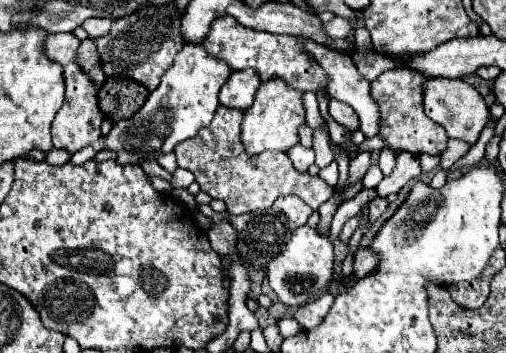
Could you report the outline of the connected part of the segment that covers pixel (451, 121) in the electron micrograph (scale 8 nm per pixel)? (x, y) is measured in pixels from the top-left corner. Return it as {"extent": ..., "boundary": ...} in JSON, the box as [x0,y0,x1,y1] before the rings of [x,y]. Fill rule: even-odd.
{"extent":[422,78,490,144],"boundary":[[[430,78],[428,82],[422,84],[422,94],[424,94],[424,112],[430,120],[440,124],[448,138],[458,138],[470,144],[476,144],[482,128],[490,120],[490,110],[484,102],[484,98],[478,94],[476,88],[462,80],[444,80],[444,78]]]}

